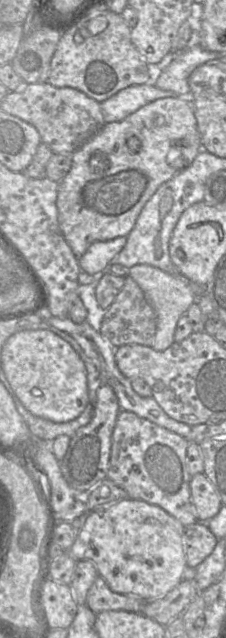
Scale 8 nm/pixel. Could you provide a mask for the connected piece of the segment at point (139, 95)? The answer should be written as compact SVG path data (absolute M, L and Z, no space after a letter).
M153 84L128 86L100 103L105 123L118 122L142 106L165 97L179 97L175 92L163 90Z

